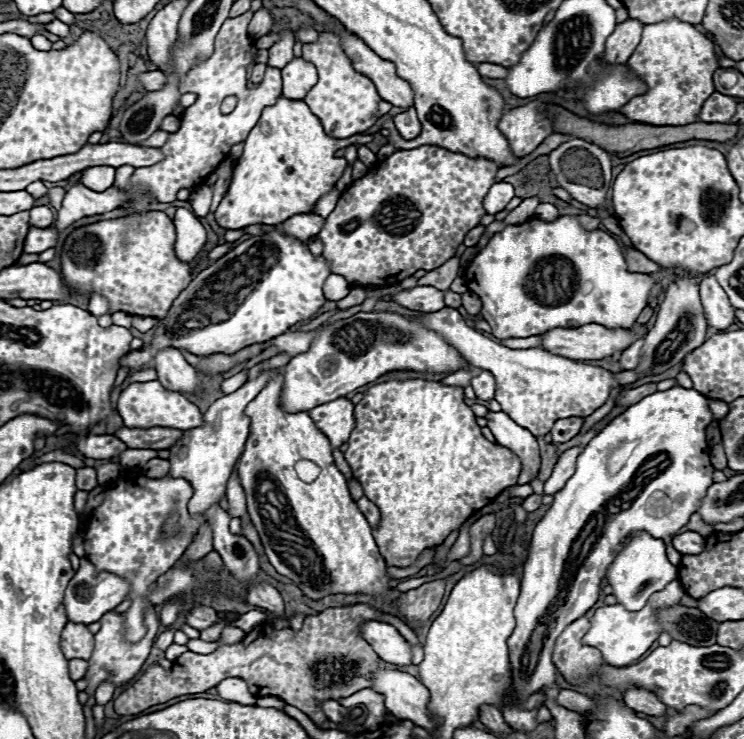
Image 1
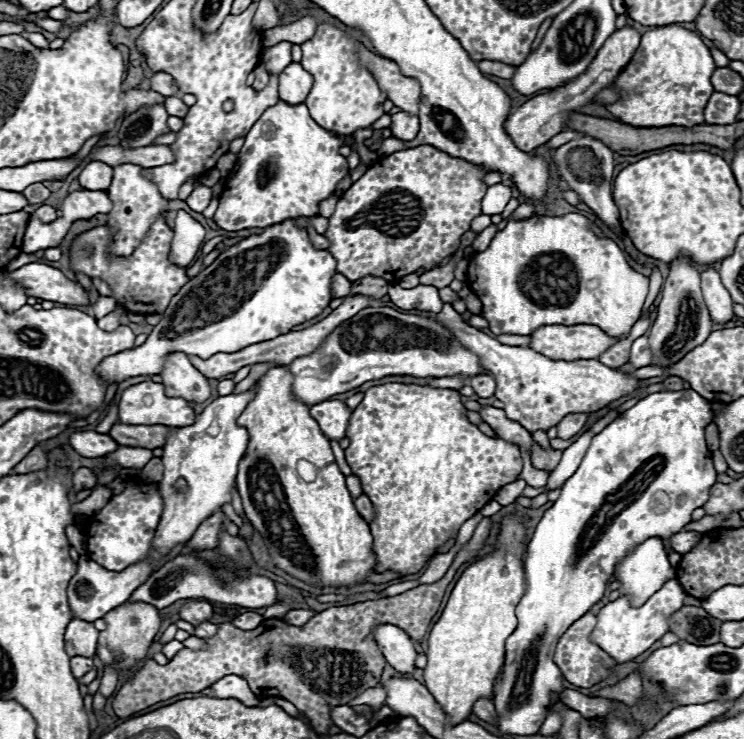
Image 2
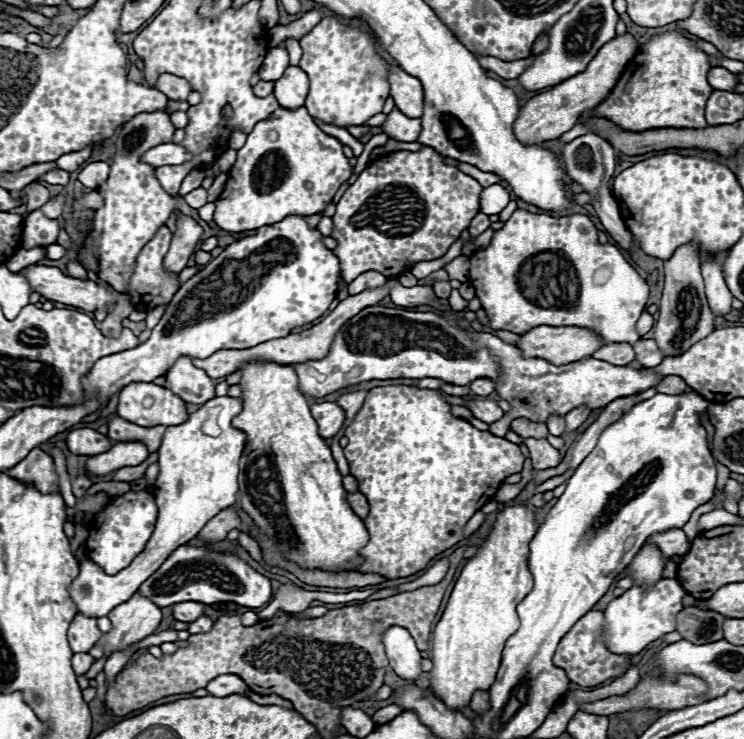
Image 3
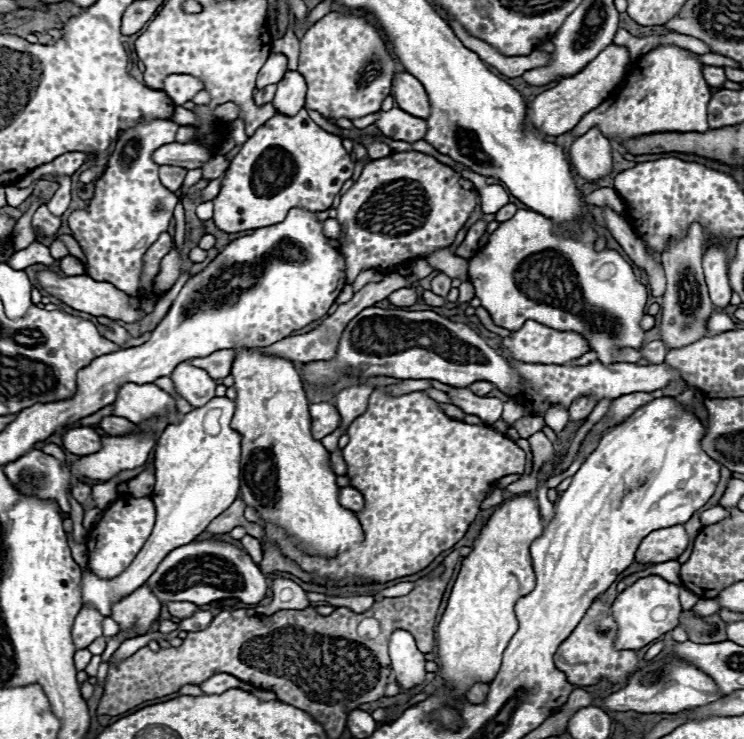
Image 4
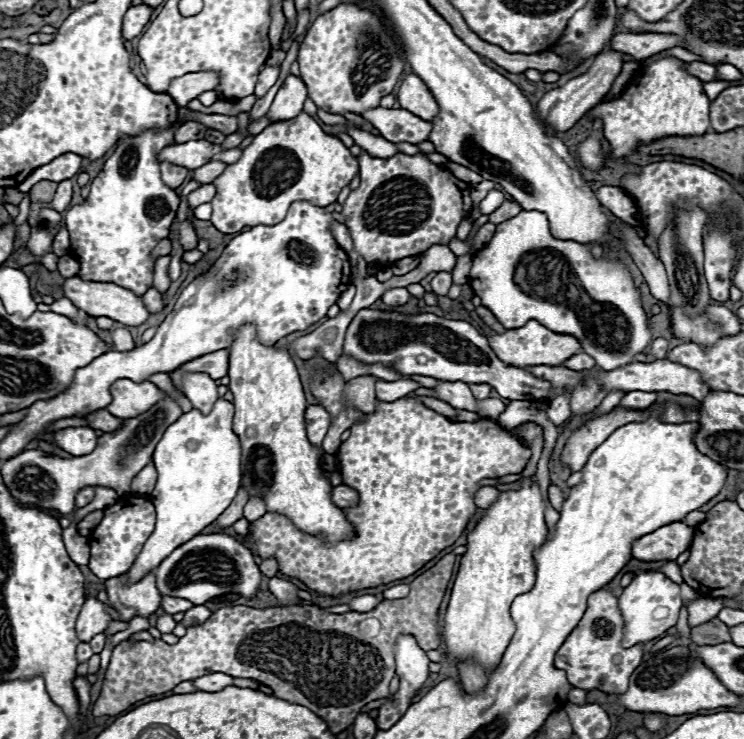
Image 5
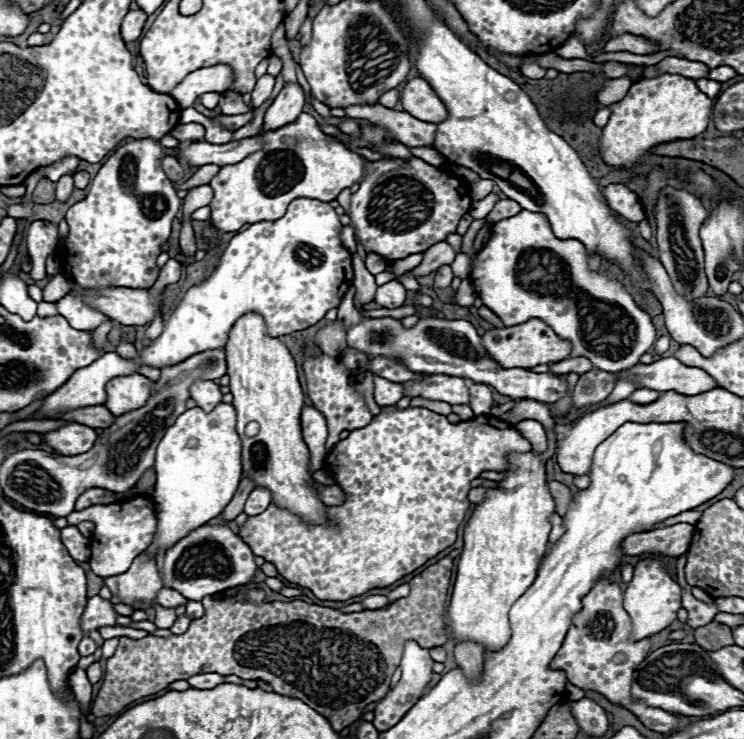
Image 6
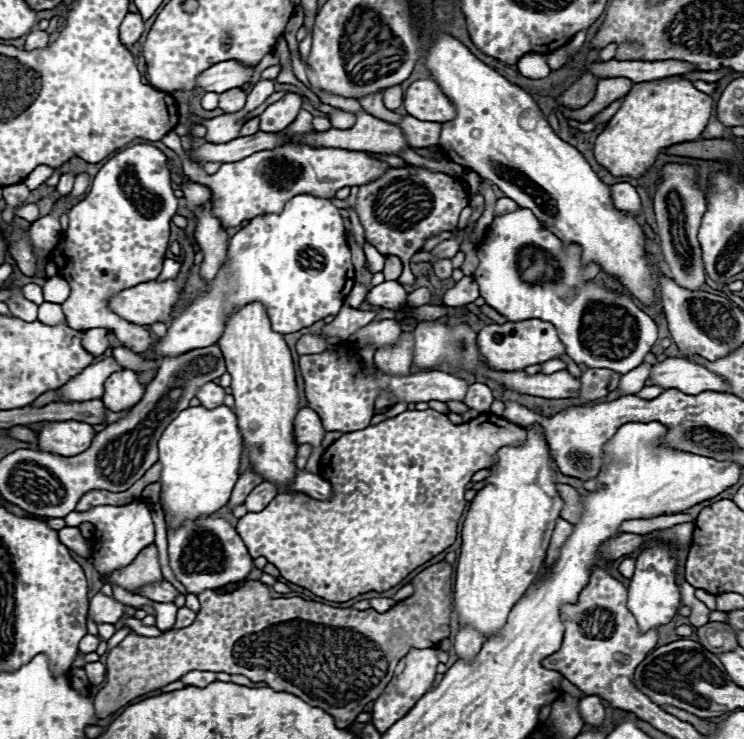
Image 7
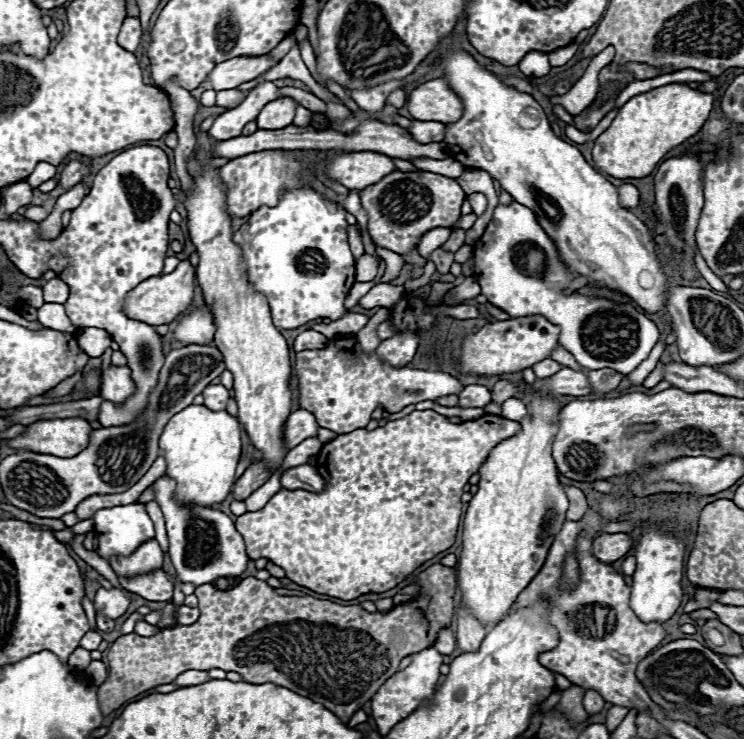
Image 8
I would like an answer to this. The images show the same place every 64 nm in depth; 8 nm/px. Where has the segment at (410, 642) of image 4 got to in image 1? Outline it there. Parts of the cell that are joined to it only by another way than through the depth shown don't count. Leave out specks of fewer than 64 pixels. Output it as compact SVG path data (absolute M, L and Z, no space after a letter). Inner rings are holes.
M378 620L362 622L360 636L376 650L376 654L380 654L384 662L390 662L396 666L412 664L410 644L400 636L400 632L394 626Z

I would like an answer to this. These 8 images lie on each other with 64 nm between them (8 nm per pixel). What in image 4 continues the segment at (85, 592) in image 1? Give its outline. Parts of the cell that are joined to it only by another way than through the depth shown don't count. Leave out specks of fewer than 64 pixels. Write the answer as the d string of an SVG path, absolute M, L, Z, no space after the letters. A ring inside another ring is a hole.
M222 396L212 398L206 406L196 408L182 416L178 424L166 426L156 446L156 486L152 492L152 500L156 504L156 526L146 540L144 548L136 554L134 562L116 578L100 578L88 566L84 568L80 594L82 604L96 608L104 617L112 614L112 604L120 598L132 594L132 590L140 588L156 566L176 548L192 542L206 526L222 514L236 498L240 490L240 440L242 436L230 428L230 420L234 416L236 402ZM210 408L222 408L220 414L220 434L210 436L204 432L202 422L204 414Z

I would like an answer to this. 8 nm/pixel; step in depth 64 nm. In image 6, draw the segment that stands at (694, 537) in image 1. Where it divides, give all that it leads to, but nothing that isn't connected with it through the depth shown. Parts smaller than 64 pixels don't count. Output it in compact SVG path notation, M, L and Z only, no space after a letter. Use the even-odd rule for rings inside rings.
M674 524L642 534L632 534L624 540L624 554L630 556L670 556L684 554L692 542L692 524Z

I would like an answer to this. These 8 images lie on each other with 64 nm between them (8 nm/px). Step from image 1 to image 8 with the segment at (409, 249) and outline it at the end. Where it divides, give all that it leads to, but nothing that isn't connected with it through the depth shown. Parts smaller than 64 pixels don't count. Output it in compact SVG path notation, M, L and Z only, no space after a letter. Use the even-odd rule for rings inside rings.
M394 170L380 182L360 190L360 204L368 216L368 234L372 242L402 256L410 254L428 230L454 228L460 218L460 206L464 200L466 194L454 178L446 178L442 174L432 174L424 170Z

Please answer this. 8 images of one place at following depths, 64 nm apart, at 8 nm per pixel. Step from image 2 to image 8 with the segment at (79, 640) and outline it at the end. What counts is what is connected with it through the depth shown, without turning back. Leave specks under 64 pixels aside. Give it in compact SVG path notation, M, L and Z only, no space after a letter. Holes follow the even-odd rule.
M100 588L96 592L96 598L94 598L96 614L102 614L110 620L116 620L126 612L128 606L130 606L130 600L124 596L124 592L120 592L116 588L112 588L112 590Z

